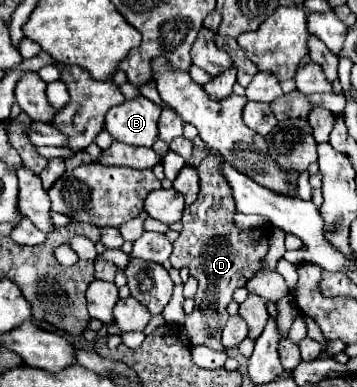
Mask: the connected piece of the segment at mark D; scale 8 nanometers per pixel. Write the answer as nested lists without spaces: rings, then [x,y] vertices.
[[[208,153],[204,161],[198,165],[200,173],[200,193],[198,199],[184,209],[182,217],[182,233],[172,243],[174,251],[170,255],[170,263],[176,269],[188,267],[190,273],[198,279],[196,307],[190,315],[186,315],[184,329],[192,345],[204,345],[214,351],[222,351],[224,345],[220,341],[220,333],[226,325],[228,311],[226,305],[232,301],[232,293],[246,285],[248,279],[256,275],[262,267],[262,259],[268,253],[270,227],[254,227],[240,229],[234,223],[236,205],[232,201],[232,191],[228,189],[228,181],[220,177],[220,161],[218,153]]]

